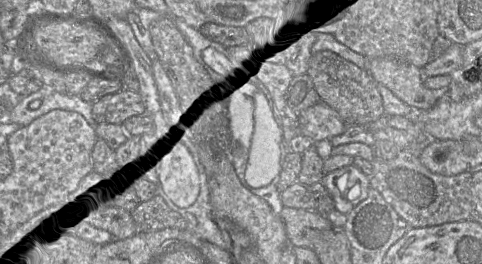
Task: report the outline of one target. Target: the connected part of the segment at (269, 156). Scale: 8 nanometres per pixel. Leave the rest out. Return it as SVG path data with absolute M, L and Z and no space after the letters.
M259 94L254 100L254 131L249 149L249 157L245 170L245 181L252 188L269 185L281 173L281 148L283 140L282 128L274 118L272 108L266 96Z

